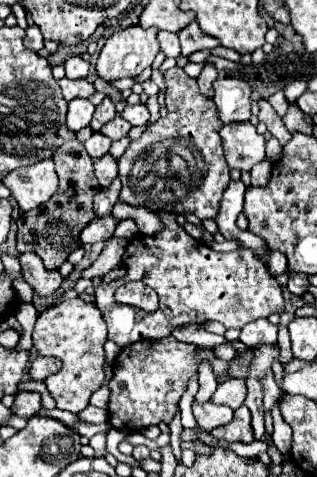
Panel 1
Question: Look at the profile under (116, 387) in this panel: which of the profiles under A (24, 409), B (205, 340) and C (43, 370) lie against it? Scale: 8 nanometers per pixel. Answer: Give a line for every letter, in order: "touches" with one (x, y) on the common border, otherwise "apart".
A: apart
B: touches (190, 343)
C: apart

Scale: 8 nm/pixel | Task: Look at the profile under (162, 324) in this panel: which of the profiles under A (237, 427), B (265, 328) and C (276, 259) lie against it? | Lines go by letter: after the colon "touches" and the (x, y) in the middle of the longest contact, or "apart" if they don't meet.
A: apart
B: touches (253, 321)
C: touches (270, 272)

